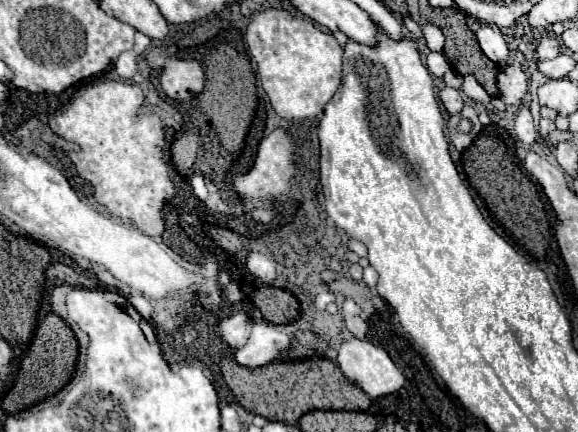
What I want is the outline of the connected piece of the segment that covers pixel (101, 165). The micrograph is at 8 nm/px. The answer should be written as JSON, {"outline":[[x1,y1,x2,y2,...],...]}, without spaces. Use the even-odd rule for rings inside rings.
{"outline":[[98,78,82,86,67,103,66,110,56,114,52,120,49,117,48,126,64,140,72,140,74,144,80,146,82,154,68,154,68,156,76,164,80,178,88,180,94,186,94,198,100,206,106,206,112,216,132,220,132,224,140,232,148,236,160,236,164,232,164,220,160,220,162,206,168,198,176,194,176,188,168,174,170,166,164,164,162,160,162,146,164,146,162,122,158,114,142,112,138,104,144,104,144,101,144,94,136,84,126,86,126,82,116,82,116,80,103,82]]}

